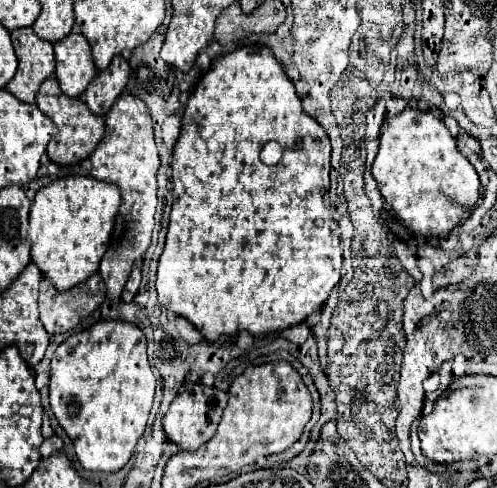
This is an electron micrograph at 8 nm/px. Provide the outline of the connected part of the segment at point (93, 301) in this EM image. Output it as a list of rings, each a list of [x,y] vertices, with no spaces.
[[[95,272],[91,278],[87,278],[85,282],[65,290],[65,292],[59,292],[51,284],[51,280],[47,276],[43,276],[41,284],[39,284],[39,314],[41,314],[41,322],[43,322],[43,326],[45,326],[45,330],[49,334],[61,334],[61,332],[73,330],[85,316],[89,316],[95,310],[99,310],[101,304],[105,302],[105,298],[107,298],[105,282],[101,280],[99,272]]]

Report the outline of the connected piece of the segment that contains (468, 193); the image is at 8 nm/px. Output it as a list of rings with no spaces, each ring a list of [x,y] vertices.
[[[405,108],[401,114],[389,118],[383,126],[379,138],[379,152],[371,166],[373,178],[377,180],[379,192],[383,200],[391,206],[391,212],[411,228],[415,234],[425,238],[439,238],[449,234],[455,226],[463,224],[473,206],[479,200],[479,176],[471,162],[459,152],[455,138],[447,130],[441,118],[433,116],[431,112],[421,112],[415,108]]]

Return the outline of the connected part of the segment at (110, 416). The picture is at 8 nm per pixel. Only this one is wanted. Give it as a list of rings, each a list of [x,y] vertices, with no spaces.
[[[101,320],[87,330],[71,334],[53,354],[49,402],[61,428],[73,440],[77,458],[85,470],[117,472],[131,458],[137,440],[141,438],[155,394],[155,376],[147,358],[145,334],[123,320]]]

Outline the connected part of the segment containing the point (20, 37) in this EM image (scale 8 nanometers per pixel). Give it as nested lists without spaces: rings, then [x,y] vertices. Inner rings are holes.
[[[17,28],[11,32],[15,54],[19,58],[19,68],[7,90],[25,102],[35,102],[35,92],[41,82],[55,72],[53,44],[41,40],[33,28]]]

